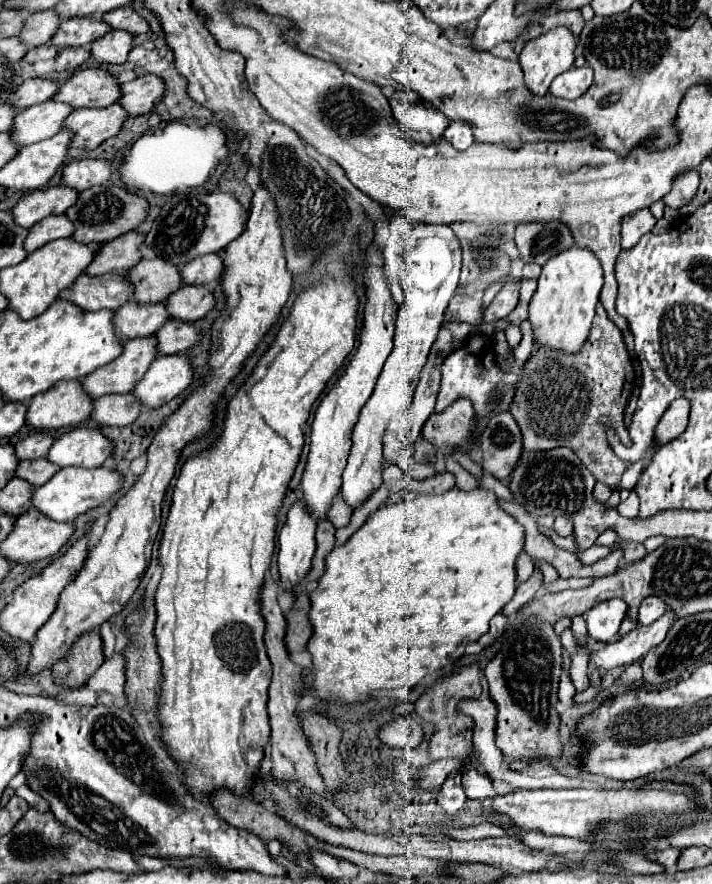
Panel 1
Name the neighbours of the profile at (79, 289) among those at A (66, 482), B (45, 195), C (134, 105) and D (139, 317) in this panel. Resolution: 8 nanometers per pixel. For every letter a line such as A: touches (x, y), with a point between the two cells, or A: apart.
A: apart
B: apart
C: apart
D: touches (123, 304)

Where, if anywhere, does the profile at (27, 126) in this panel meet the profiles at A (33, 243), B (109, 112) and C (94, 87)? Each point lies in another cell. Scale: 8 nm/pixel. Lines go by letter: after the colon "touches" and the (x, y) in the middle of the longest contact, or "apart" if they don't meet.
A: apart
B: touches (65, 118)
C: touches (63, 102)

